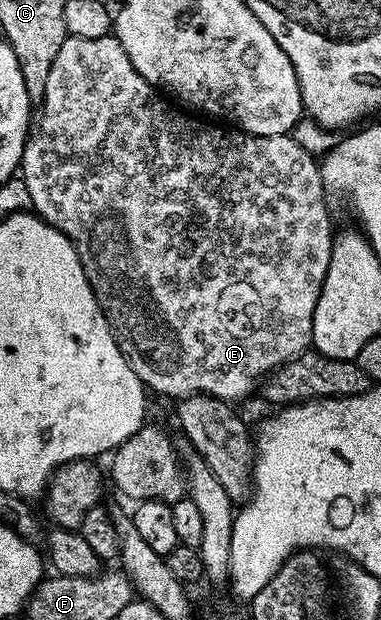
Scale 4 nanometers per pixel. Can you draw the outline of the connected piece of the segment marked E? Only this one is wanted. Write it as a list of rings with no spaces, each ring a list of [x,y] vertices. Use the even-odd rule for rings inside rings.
[[[111,34],[104,38],[67,36],[64,46],[60,46],[60,50],[56,53],[56,58],[52,61],[52,70],[48,73],[48,84],[44,86],[44,94],[36,108],[36,119],[33,121],[26,138],[20,165],[21,176],[22,184],[26,187],[27,194],[30,195],[31,205],[29,204],[29,207],[37,215],[41,216],[46,223],[63,232],[72,242],[72,246],[80,258],[80,266],[84,266],[84,278],[88,278],[88,286],[92,286],[92,294],[96,294],[96,302],[100,306],[108,326],[114,332],[114,337],[124,354],[124,358],[151,393],[159,392],[162,396],[174,396],[173,398],[215,396],[217,400],[239,402],[238,400],[244,399],[257,386],[258,379],[261,376],[263,378],[269,377],[271,373],[281,368],[283,364],[288,363],[289,360],[297,360],[303,352],[311,347],[312,318],[316,314],[316,302],[320,298],[320,290],[324,286],[324,278],[328,274],[328,262],[332,254],[335,233],[333,231],[330,232],[330,208],[326,205],[328,193],[322,185],[322,169],[319,161],[315,157],[309,156],[304,150],[300,150],[300,146],[296,146],[293,135],[257,136],[256,134],[239,132],[233,126],[223,126],[218,122],[207,122],[205,119],[195,118],[193,115],[175,107],[159,89],[155,88],[153,84],[150,84],[138,73],[136,66],[132,66],[124,46],[118,41],[117,35]]]

